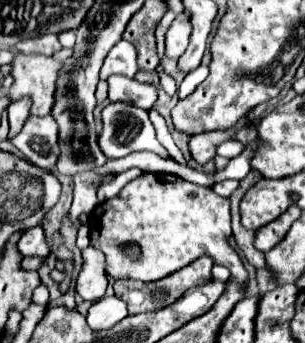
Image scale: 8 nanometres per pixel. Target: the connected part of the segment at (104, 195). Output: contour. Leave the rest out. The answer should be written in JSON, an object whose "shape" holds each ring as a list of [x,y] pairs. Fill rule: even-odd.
{"shape":[[[131,168],[131,170],[127,170],[127,172],[123,172],[123,174],[119,174],[119,176],[115,176],[111,182],[107,182],[107,184],[103,184],[101,188],[99,188],[99,192],[97,192],[97,196],[99,196],[99,200],[103,202],[103,200],[107,200],[107,198],[111,198],[111,196],[115,196],[129,180],[133,180],[133,178],[137,178],[139,174],[142,174],[139,168]]]}

